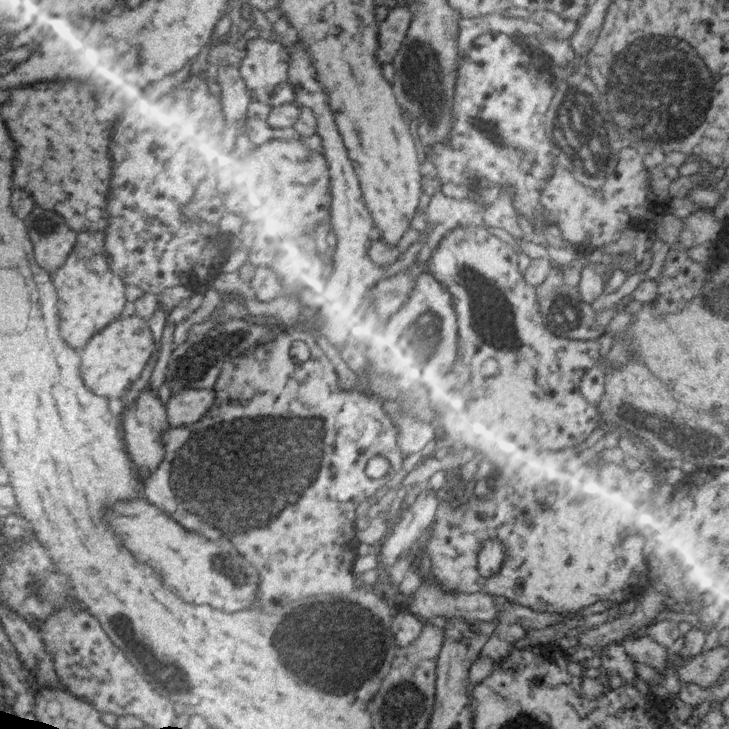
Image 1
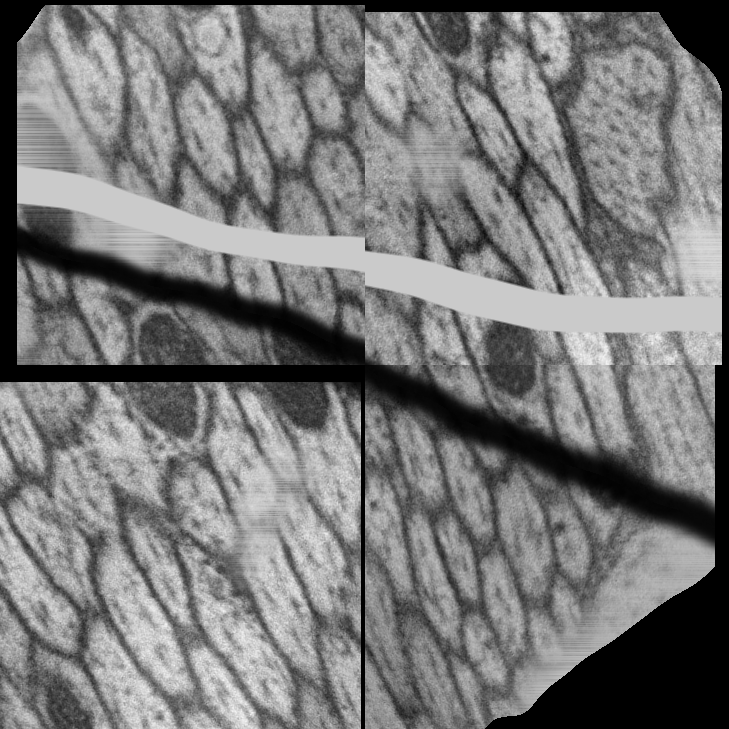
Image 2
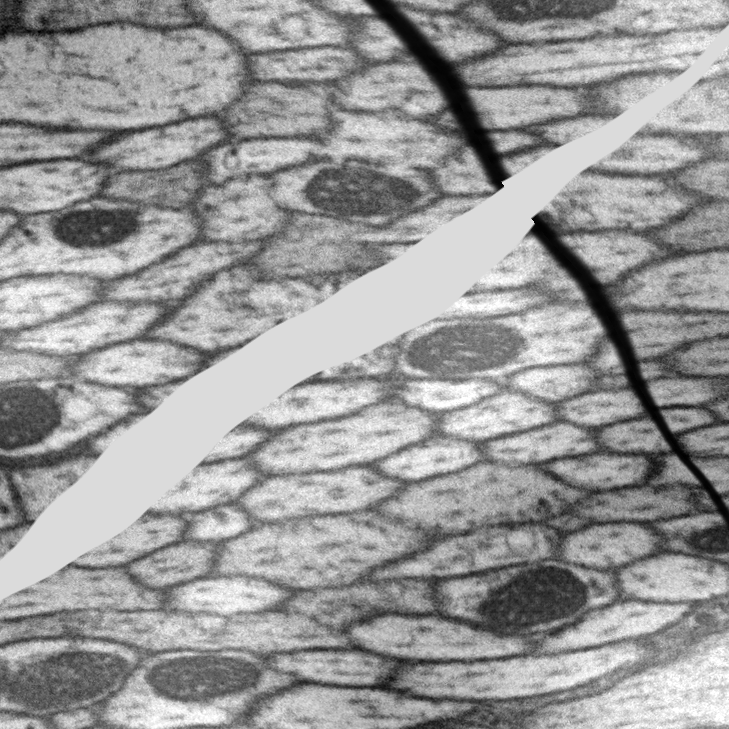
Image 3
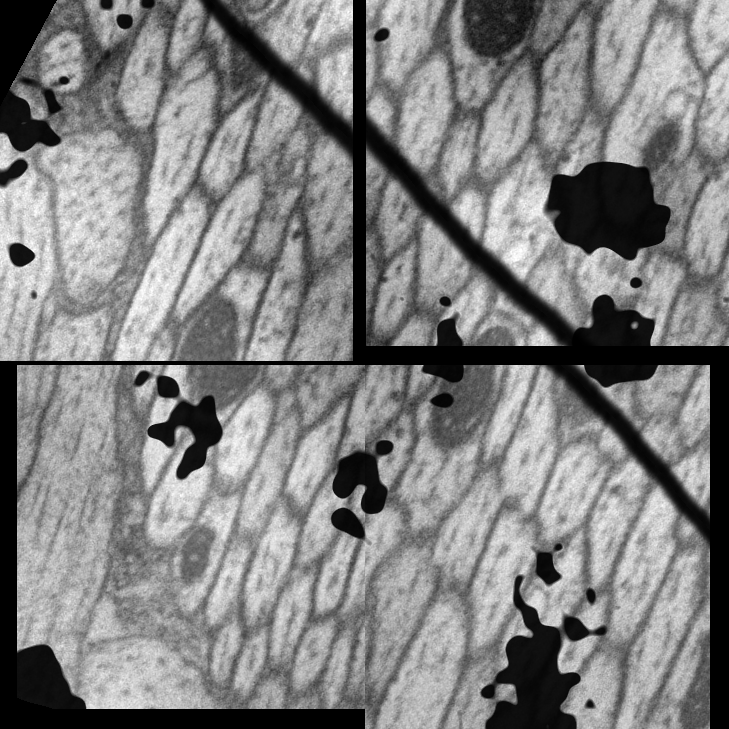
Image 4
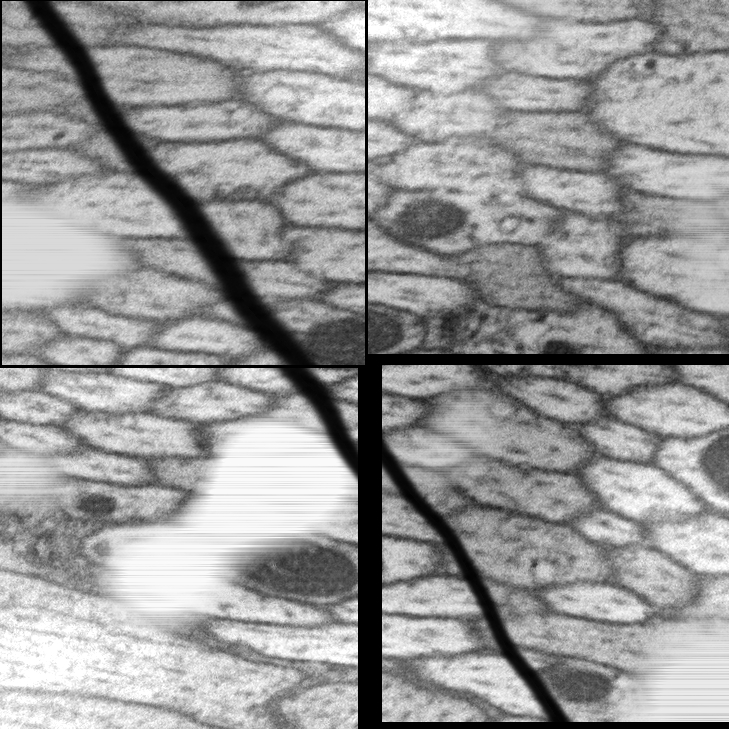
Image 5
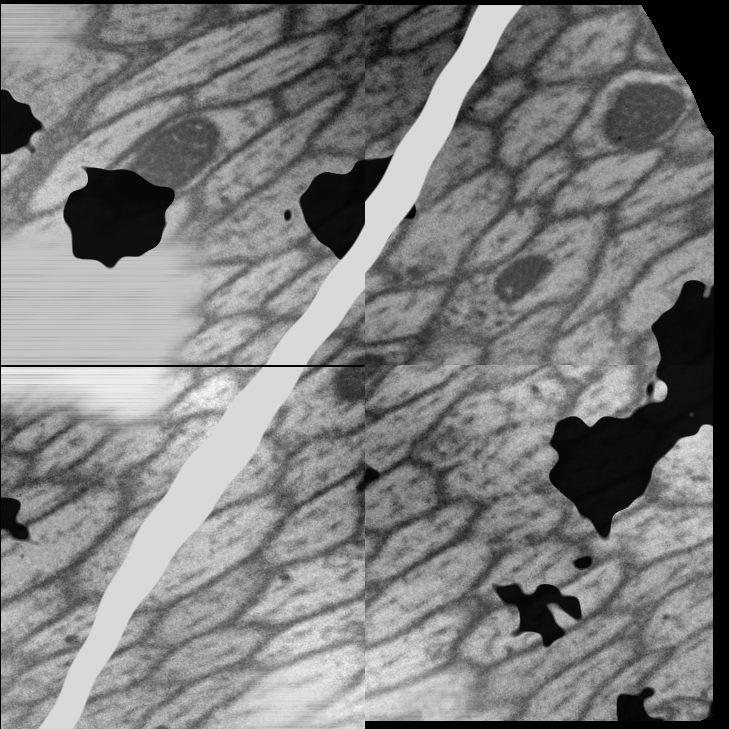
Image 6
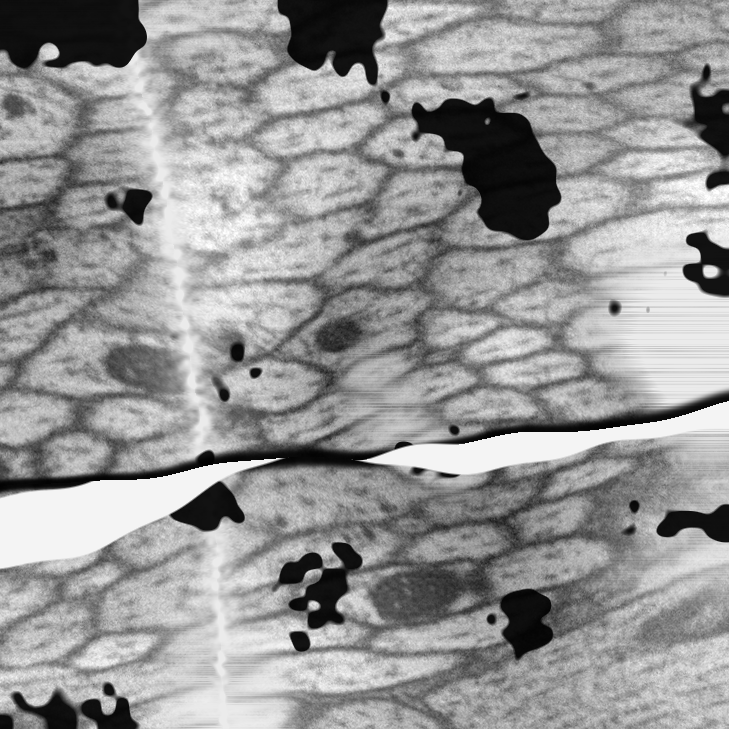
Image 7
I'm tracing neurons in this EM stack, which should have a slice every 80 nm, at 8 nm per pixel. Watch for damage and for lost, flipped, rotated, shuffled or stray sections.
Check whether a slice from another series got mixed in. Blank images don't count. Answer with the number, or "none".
1

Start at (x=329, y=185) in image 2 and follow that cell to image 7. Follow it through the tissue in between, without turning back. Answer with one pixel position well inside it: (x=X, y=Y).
(x=144, y=538)

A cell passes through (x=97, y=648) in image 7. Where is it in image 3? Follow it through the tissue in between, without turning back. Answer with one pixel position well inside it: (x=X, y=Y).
(x=225, y=596)

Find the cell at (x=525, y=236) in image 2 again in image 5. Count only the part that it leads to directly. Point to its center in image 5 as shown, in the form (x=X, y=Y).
(x=451, y=597)

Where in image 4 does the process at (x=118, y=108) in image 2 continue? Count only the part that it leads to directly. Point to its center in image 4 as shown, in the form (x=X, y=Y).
(x=623, y=23)

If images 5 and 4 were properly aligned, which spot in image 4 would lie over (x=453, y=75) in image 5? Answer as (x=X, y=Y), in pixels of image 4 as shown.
(x=692, y=456)

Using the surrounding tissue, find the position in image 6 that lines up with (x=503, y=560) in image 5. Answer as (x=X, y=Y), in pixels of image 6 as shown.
(x=361, y=102)

